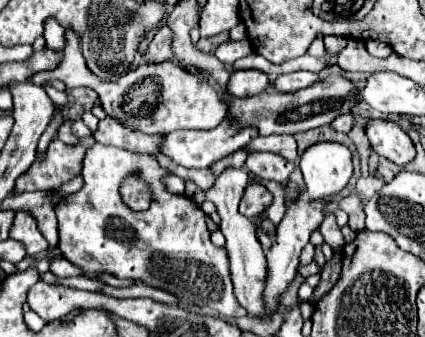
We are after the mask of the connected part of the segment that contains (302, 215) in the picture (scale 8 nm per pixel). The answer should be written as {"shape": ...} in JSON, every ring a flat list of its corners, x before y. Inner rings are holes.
{"shape":[[307,199,295,201,295,203,291,203,287,207,283,221,277,225,277,237,275,237,273,245,271,245,271,249,267,251,267,259,269,259,269,291,265,291,265,295,267,295,265,299,269,299,269,309,275,311,279,293,283,293,285,287,293,281,293,275,297,273,295,267,299,263,301,249,309,243,309,235,321,225,325,207,327,207,325,201,307,201]]}

